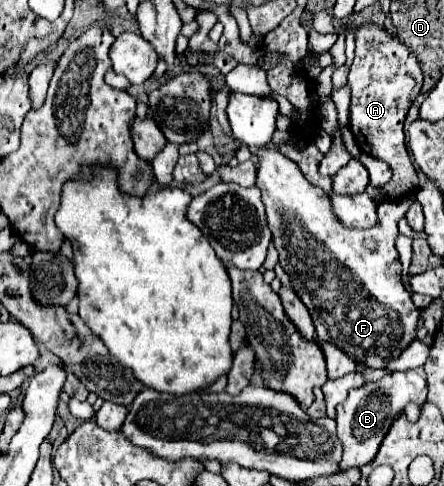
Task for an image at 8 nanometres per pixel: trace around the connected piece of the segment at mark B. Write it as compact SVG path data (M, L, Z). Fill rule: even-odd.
M421 368L407 370L407 372L393 372L389 376L383 376L381 382L365 382L361 388L355 388L347 394L347 398L341 402L337 410L337 434L343 442L343 460L341 468L361 468L363 464L371 462L391 428L393 420L405 410L409 402L423 404L427 398L427 384L425 374Z

